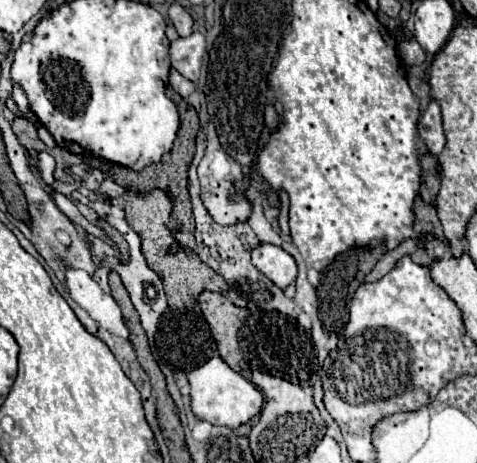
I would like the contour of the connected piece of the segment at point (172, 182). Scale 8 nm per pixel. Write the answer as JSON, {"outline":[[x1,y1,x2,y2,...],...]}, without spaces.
{"outline":[[170,95,176,105,178,105,178,111,180,111,180,131,178,131,178,137,174,141,174,147,168,155,162,157,160,163,156,165,150,165,142,171,132,171,132,169,126,169,126,167,110,167,108,175,118,183,122,185,124,189,136,189,138,193,140,191,152,191,154,187,160,187,164,189,172,203,174,203,174,209,172,209,172,215,170,215,170,229,172,231,192,231,194,229,194,215,192,215,192,205,190,205,190,195,188,195,188,165,194,157,194,139,196,139,196,133,198,133,198,113,192,105,188,105,180,95]]}

